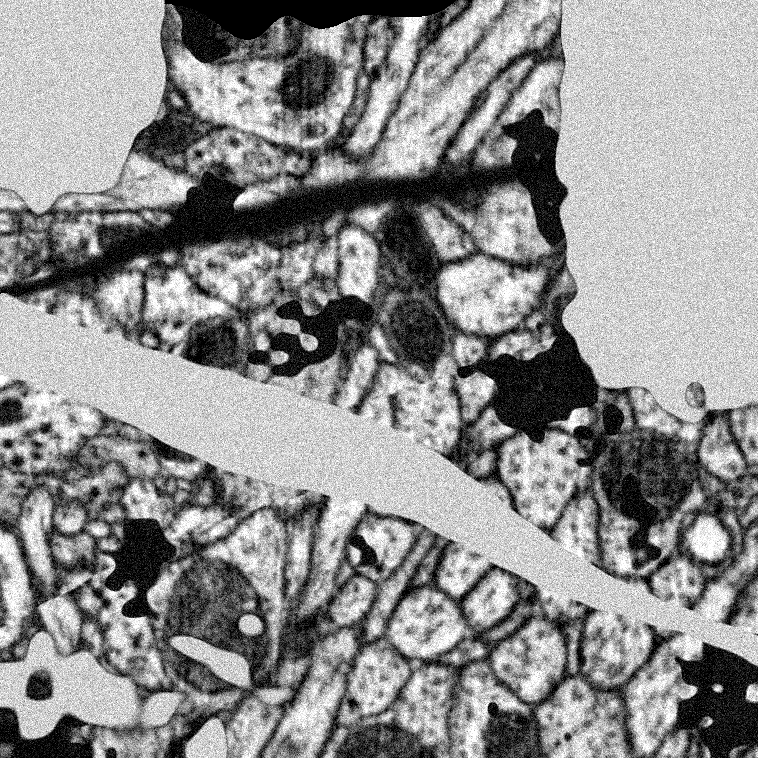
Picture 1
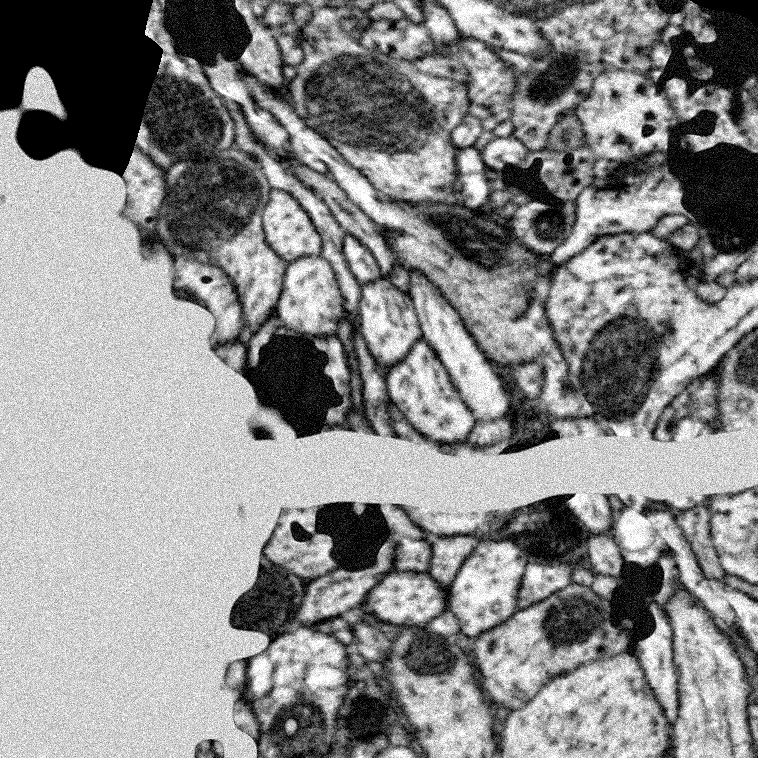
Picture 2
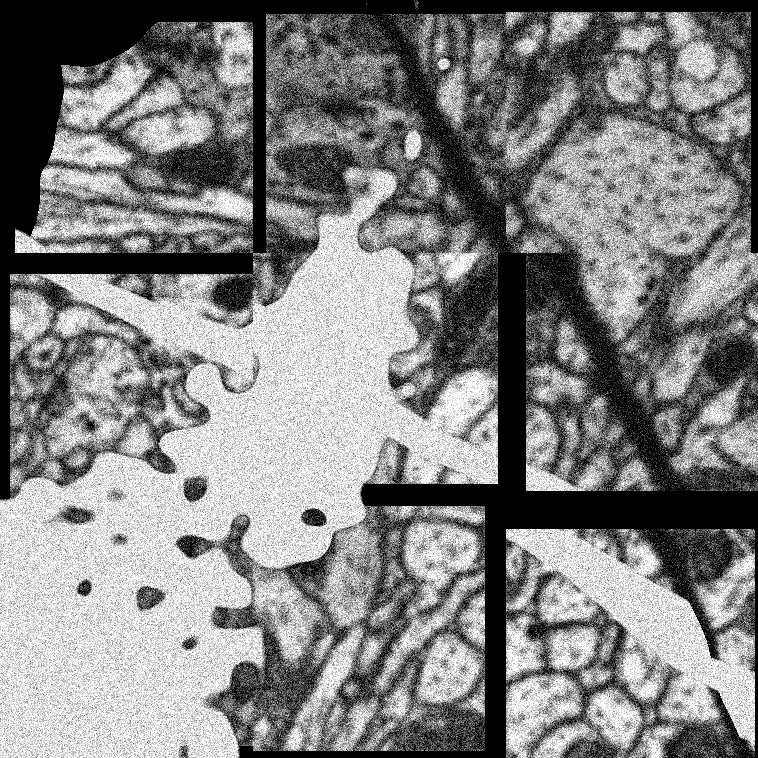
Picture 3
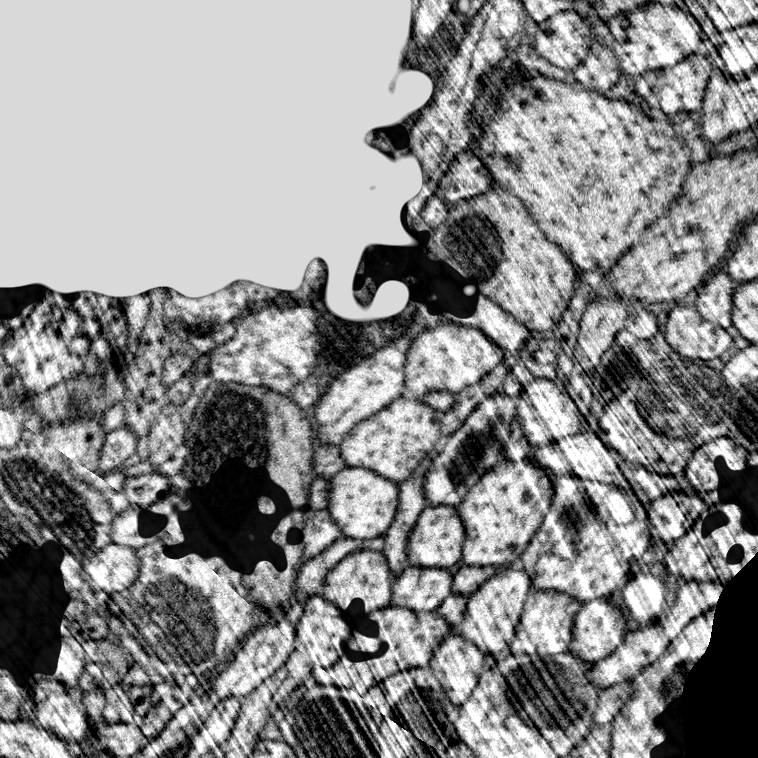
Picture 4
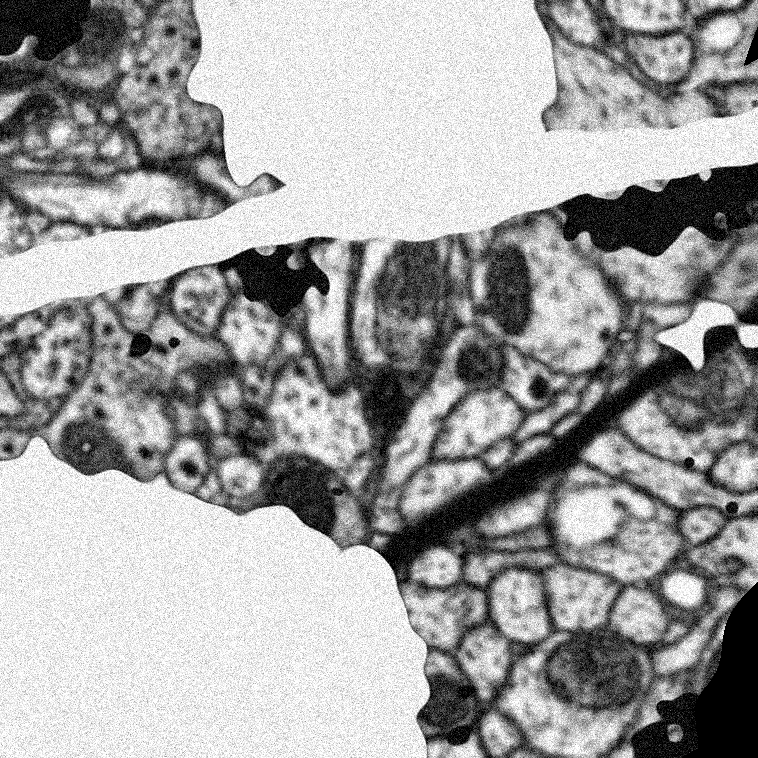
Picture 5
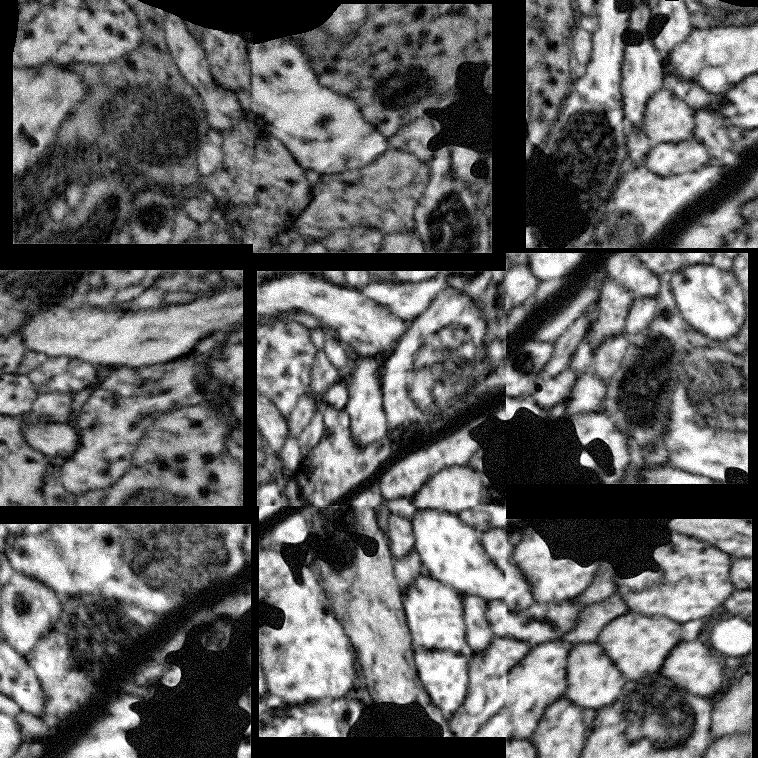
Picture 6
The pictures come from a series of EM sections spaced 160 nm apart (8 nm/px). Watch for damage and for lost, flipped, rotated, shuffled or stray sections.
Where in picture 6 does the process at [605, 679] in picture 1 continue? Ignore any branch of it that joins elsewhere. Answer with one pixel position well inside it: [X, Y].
[641, 644]

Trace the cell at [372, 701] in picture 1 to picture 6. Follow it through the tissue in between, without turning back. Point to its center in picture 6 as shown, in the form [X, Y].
[446, 677]

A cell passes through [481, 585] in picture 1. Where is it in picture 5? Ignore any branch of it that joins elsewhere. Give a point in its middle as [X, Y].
[434, 566]

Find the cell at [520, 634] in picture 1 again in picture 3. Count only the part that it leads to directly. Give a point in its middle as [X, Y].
[619, 719]

